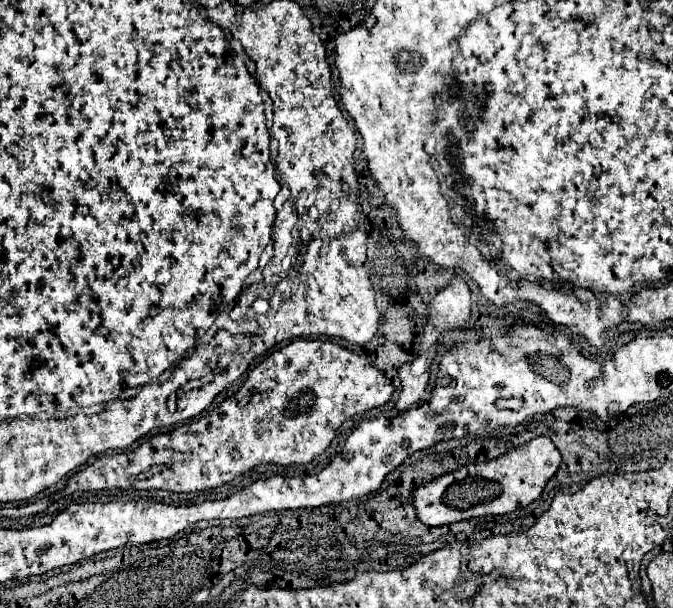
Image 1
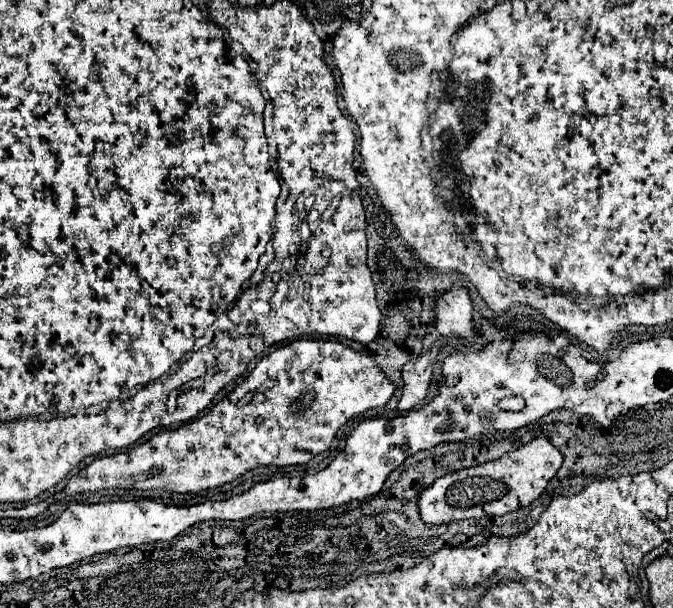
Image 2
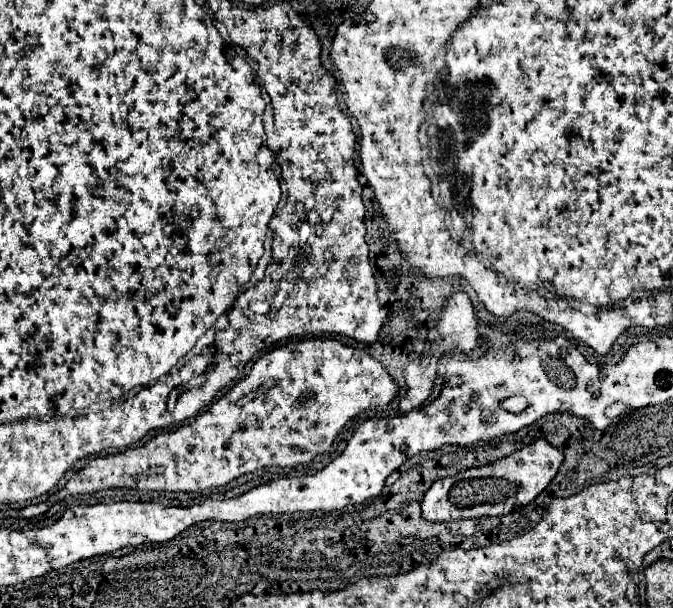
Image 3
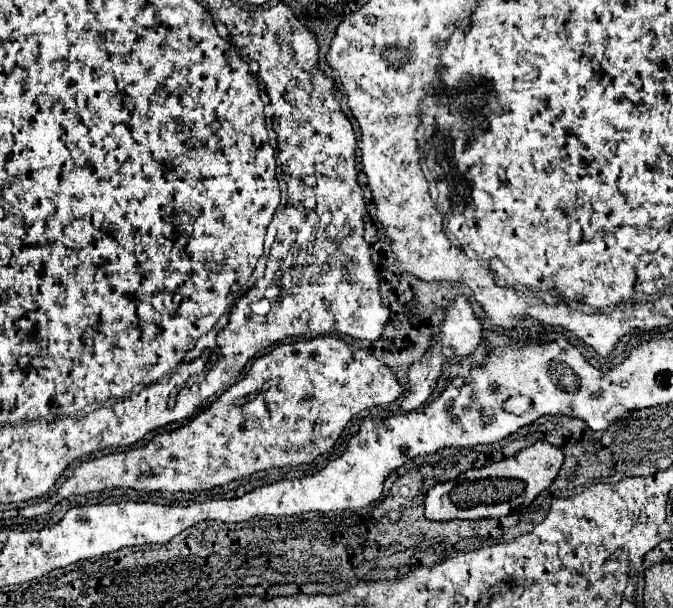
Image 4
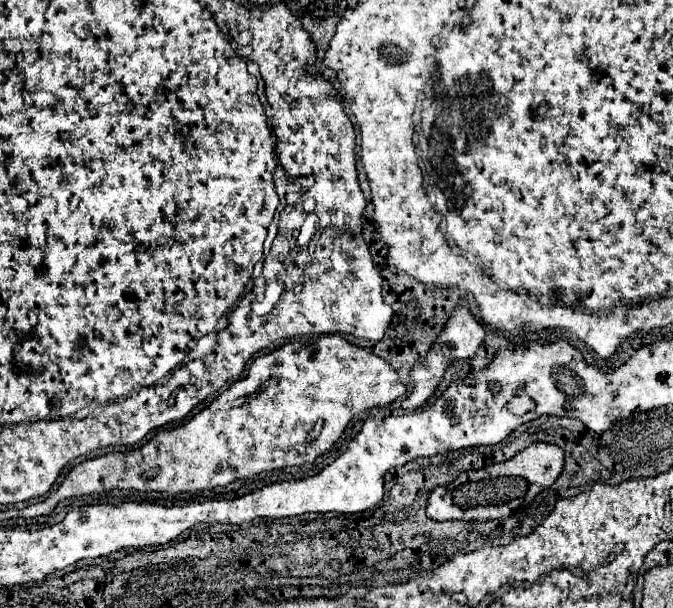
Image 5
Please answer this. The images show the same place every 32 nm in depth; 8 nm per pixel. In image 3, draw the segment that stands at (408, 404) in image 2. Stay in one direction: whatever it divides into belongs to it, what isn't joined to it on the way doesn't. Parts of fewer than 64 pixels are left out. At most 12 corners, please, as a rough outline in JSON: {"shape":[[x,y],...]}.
{"shape":[[438,360],[432,368],[408,364],[404,374],[408,390],[400,400],[400,410],[422,406],[430,396]]}

